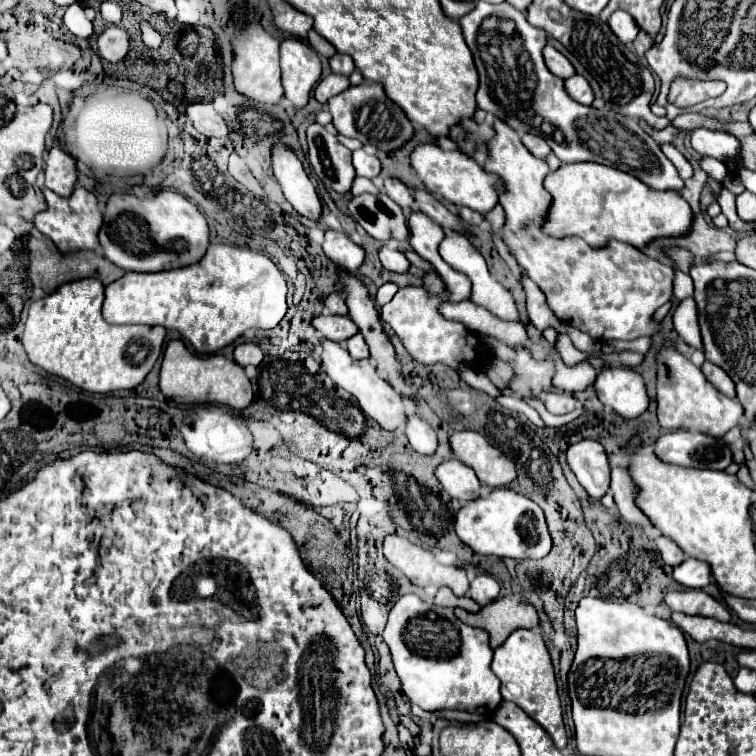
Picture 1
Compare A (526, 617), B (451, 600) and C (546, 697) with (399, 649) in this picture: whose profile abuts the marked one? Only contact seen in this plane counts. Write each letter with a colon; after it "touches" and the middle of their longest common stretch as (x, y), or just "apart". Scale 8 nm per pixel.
A: touches (474, 627)
B: touches (444, 605)
C: touches (496, 676)

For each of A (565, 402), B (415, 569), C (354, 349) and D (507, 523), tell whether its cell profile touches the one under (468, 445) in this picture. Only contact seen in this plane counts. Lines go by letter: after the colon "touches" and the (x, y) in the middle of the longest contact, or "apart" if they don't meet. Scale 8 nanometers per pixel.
A: apart
B: apart
C: apart
D: touches (505, 486)

